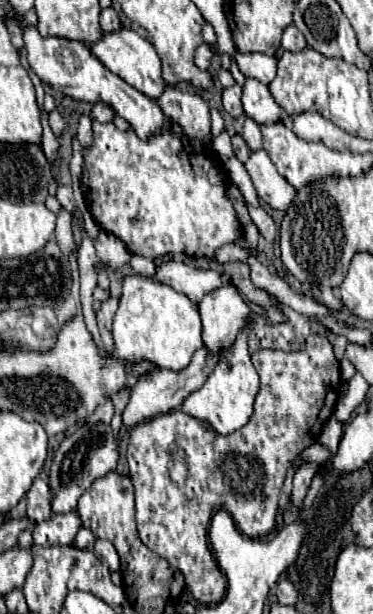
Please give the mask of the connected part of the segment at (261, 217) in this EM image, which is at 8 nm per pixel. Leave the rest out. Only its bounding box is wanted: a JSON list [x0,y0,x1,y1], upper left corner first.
[248,205,276,241]

